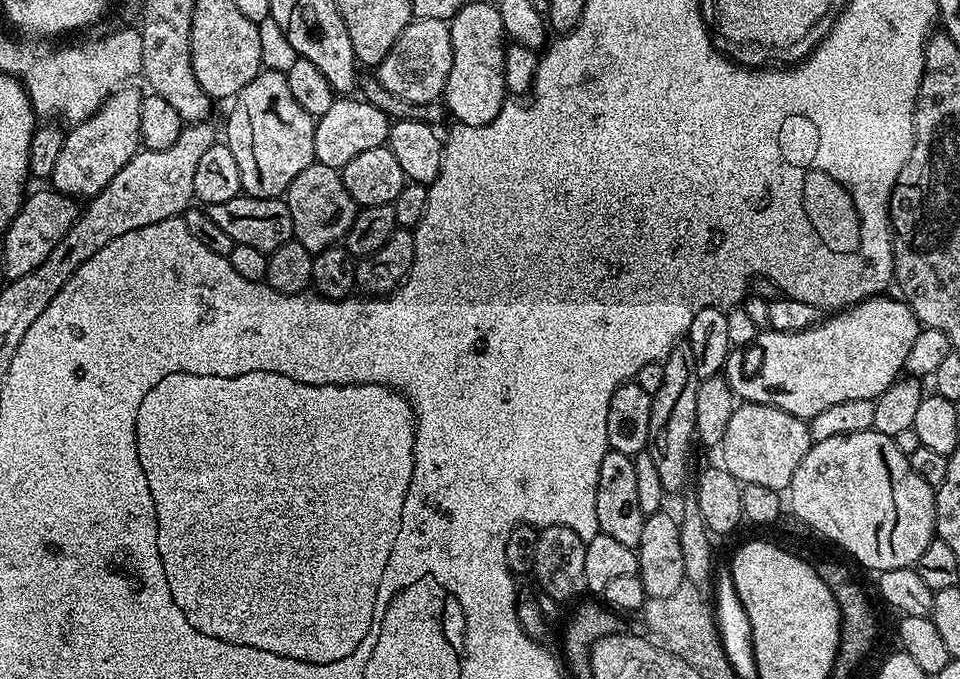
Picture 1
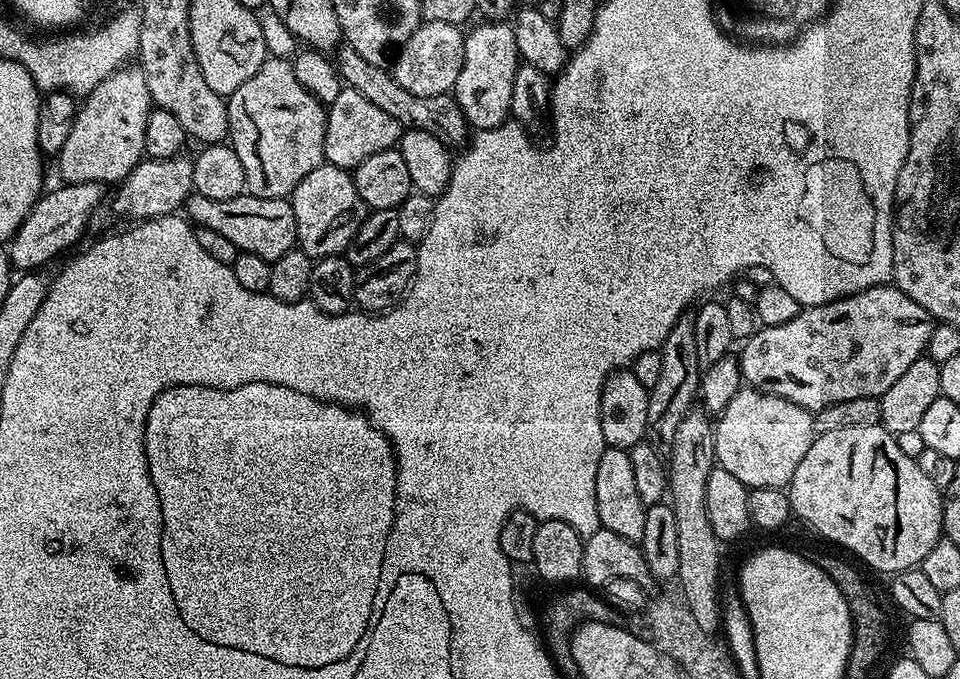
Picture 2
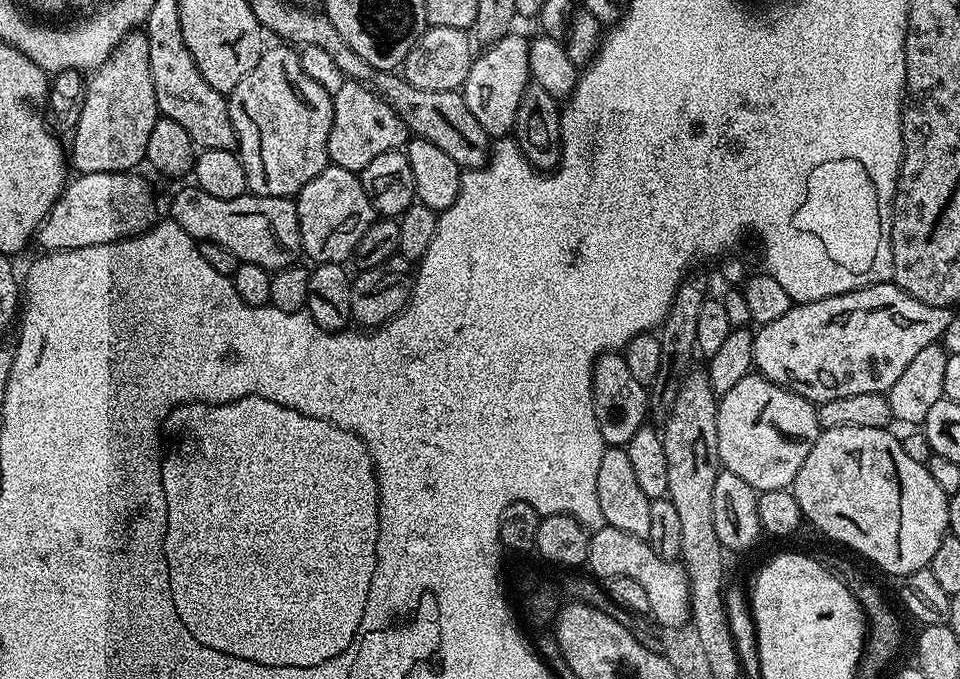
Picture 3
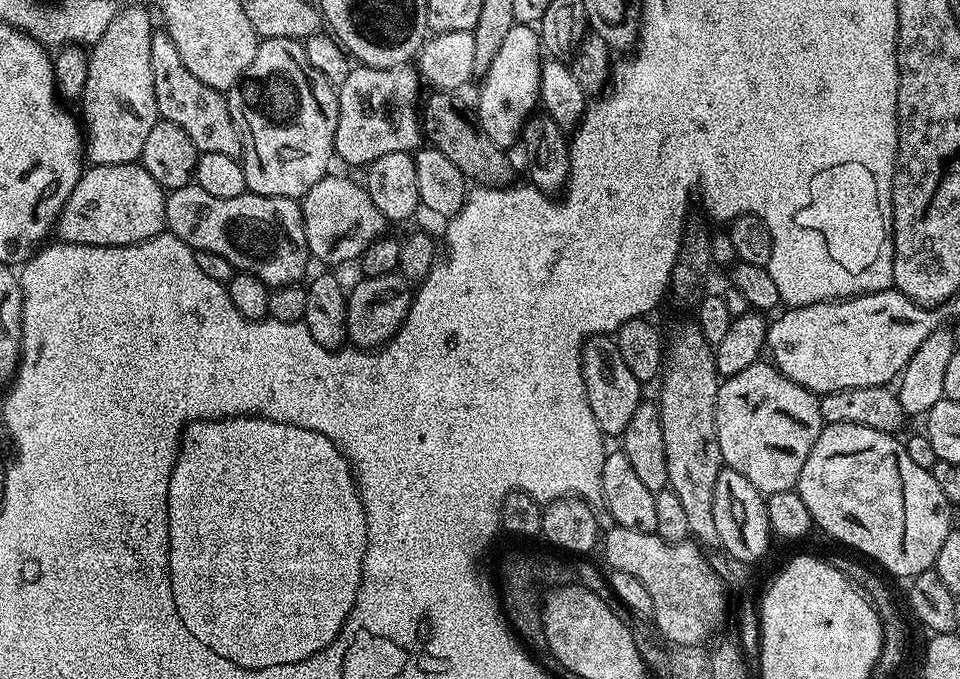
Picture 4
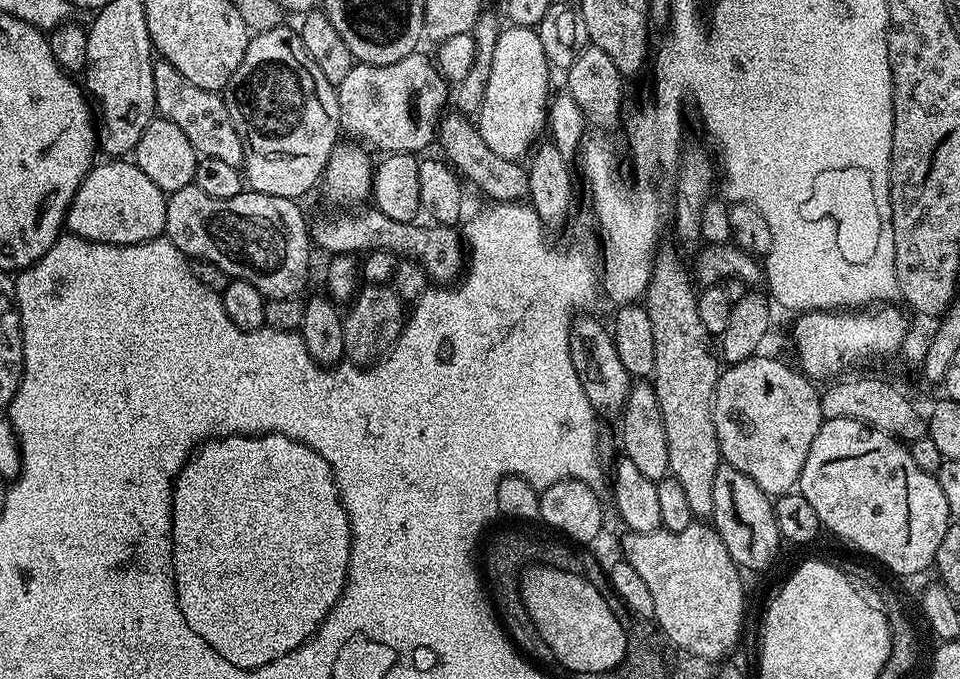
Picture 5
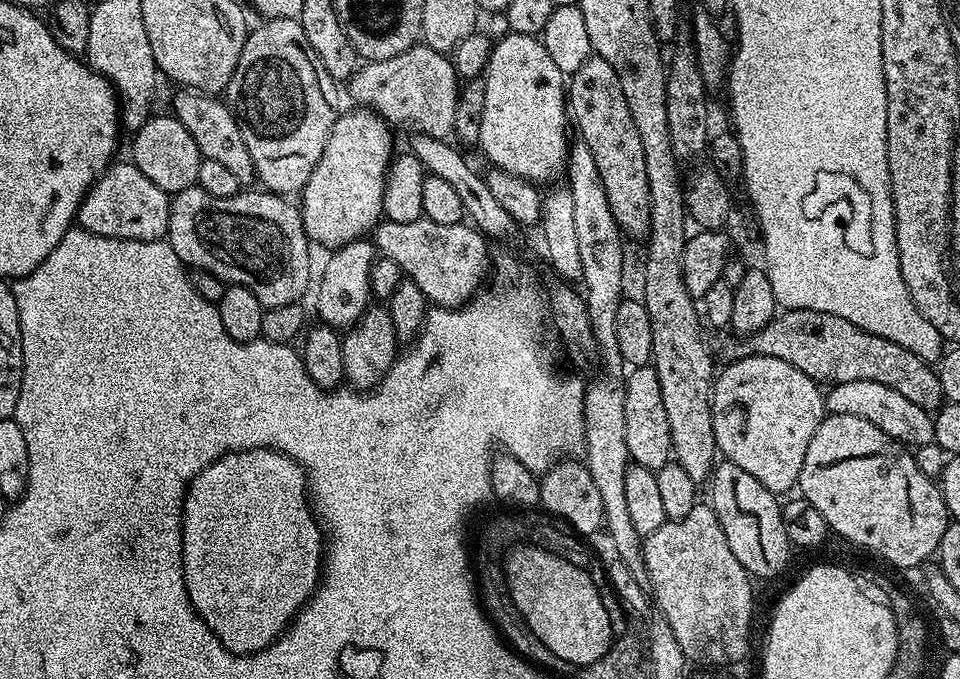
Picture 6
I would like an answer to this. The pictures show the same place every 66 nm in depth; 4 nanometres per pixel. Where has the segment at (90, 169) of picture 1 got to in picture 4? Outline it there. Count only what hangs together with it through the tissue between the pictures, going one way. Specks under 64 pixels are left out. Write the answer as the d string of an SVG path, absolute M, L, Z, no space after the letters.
M124 8L106 26L102 38L91 45L88 52L88 69L86 70L86 90L82 97L84 120L82 116L82 135L84 137L83 155L89 165L118 166L135 164L142 154L142 146L150 130L154 130L160 119L158 98L154 98L154 77L150 70L150 42L154 25L144 8Z

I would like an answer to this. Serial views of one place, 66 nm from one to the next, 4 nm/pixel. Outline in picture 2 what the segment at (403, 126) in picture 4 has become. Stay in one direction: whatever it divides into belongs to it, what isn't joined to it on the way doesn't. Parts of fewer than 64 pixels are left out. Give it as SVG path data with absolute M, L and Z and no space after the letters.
M347 86L341 87L338 98L334 98L334 102L327 105L326 111L328 121L324 139L324 158L327 163L354 170L366 158L399 145L402 129L398 121L390 118L390 114L385 114L383 110L378 110L374 102L362 98L358 90Z

